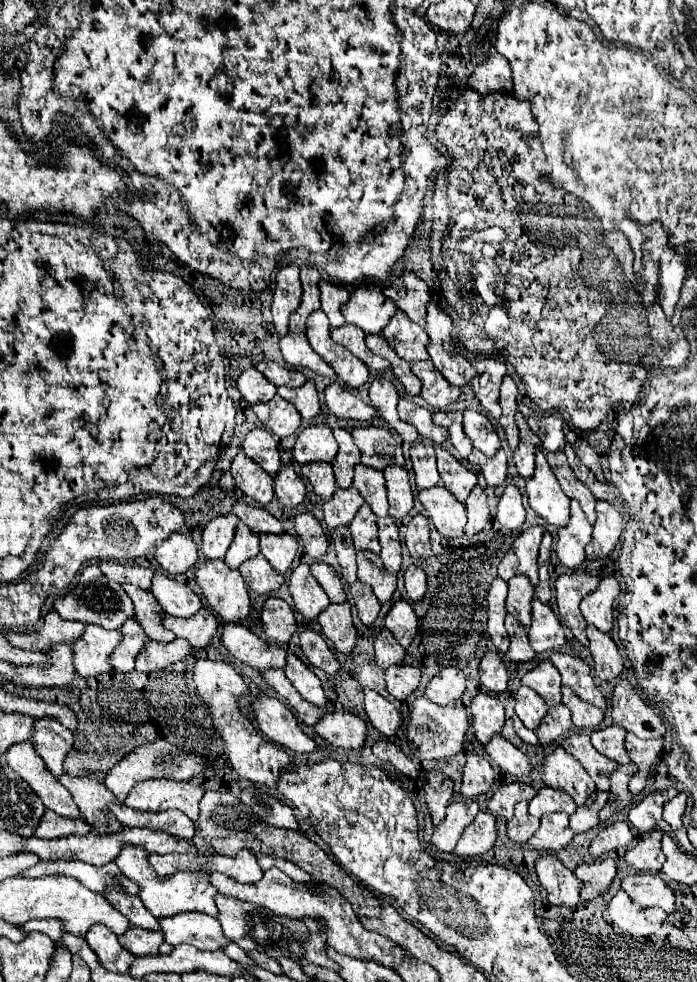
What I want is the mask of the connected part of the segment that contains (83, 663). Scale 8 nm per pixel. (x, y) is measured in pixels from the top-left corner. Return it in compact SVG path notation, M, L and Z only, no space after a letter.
M87 624L83 636L71 644L75 672L85 678L111 672L113 668L109 668L109 652L117 648L119 640L119 630L105 630L101 626Z

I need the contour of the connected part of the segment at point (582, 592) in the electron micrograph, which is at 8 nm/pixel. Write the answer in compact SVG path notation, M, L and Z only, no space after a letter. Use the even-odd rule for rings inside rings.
M569 572L559 576L555 584L555 598L557 598L557 608L561 614L563 624L571 630L573 638L587 646L587 636L585 636L585 620L579 612L579 602L591 594L599 584L597 576L591 576L589 572Z

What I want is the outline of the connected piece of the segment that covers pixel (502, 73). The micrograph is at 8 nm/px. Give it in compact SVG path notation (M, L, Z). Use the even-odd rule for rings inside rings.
M491 54L487 60L483 60L475 72L469 76L469 88L473 88L479 94L489 92L511 92L511 70L507 60L501 54Z

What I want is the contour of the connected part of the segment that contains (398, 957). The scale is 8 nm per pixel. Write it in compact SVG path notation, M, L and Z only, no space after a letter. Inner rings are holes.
M277 868L267 870L263 874L263 878L255 884L241 884L225 874L219 874L219 872L213 872L211 880L213 880L213 886L219 890L219 894L223 894L223 896L253 902L253 904L259 904L263 908L269 908L277 914L283 914L283 916L289 916L295 920L303 920L305 916L315 916L315 918L325 920L327 922L325 932L329 934L329 946L335 948L339 954L347 954L351 958L375 960L383 966L393 966L393 964L399 964L403 960L403 950L395 942L391 942L389 938L385 938L377 932L365 930L363 924L359 922L359 918L355 916L351 904L331 886L321 884L321 886L317 886L317 892L309 892L309 888L305 888L305 884L297 884L293 878L285 876L285 872L281 872Z

